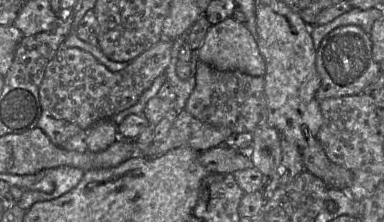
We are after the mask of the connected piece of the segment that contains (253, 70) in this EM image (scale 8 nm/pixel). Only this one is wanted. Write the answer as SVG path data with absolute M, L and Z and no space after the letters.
M230 17L216 25L211 25L202 45L198 50L199 60L219 71L240 71L256 77L263 77L266 72L265 60L262 57L256 39L246 25Z

